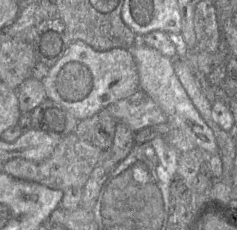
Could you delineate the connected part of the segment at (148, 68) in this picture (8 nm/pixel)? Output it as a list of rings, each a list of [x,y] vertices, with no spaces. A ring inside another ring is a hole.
[[[140,41],[128,50],[132,53],[137,65],[139,89],[152,98],[166,114],[170,129],[180,130],[206,155],[218,153],[219,149],[214,133],[205,123],[178,79],[174,71],[173,59]]]

